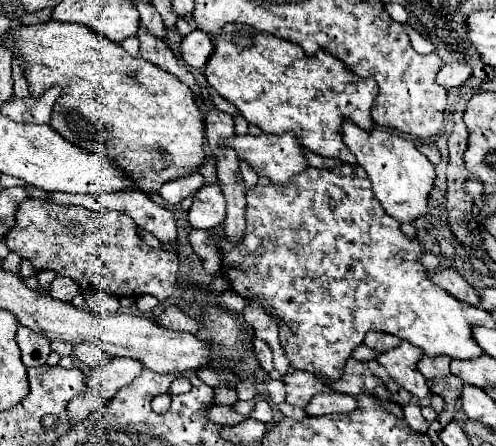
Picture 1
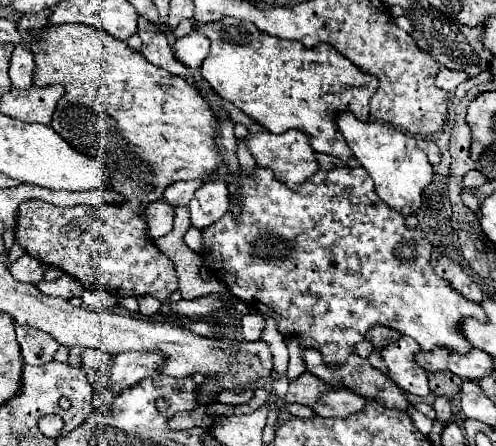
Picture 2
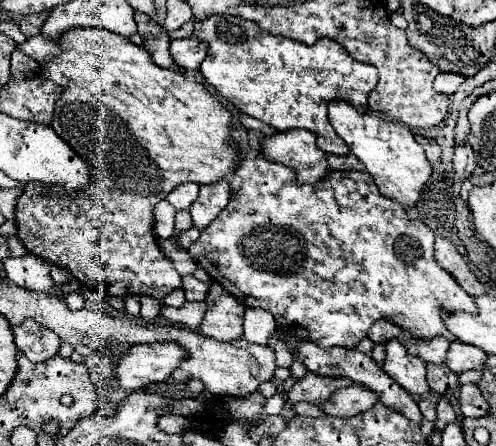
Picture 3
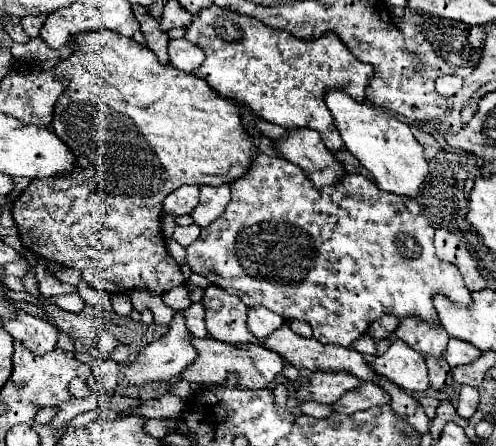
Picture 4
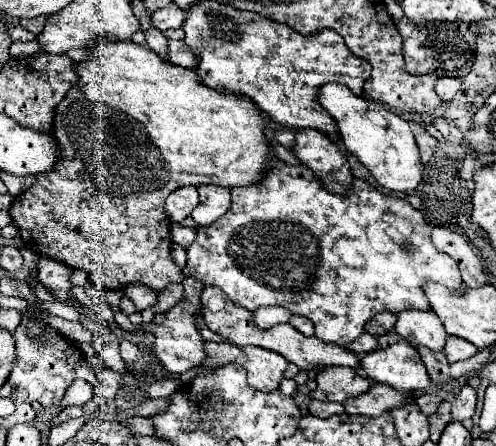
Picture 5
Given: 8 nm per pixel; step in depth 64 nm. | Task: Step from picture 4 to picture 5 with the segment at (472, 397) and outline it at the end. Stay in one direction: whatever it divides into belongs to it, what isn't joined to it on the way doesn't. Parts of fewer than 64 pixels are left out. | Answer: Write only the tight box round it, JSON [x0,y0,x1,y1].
[452,384,476,420]

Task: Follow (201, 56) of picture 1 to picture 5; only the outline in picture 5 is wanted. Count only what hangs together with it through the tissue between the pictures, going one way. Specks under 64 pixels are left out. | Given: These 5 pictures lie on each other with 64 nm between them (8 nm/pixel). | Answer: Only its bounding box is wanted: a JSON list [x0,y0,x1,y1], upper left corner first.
[168,40,200,70]

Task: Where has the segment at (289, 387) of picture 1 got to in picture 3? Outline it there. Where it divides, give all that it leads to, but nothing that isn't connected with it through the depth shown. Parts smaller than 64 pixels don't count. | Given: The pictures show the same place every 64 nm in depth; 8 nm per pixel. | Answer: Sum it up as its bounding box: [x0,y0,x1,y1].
[288,372,350,404]

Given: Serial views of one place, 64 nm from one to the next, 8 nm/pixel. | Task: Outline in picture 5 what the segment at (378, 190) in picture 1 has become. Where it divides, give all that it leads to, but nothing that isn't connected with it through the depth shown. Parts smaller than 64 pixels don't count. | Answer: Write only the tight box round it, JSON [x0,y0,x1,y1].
[318,84,424,194]

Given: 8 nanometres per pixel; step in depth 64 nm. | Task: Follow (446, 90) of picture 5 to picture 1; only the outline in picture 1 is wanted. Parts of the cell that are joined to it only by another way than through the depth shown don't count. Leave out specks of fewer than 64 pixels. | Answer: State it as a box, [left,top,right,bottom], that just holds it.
[436,64,472,90]

